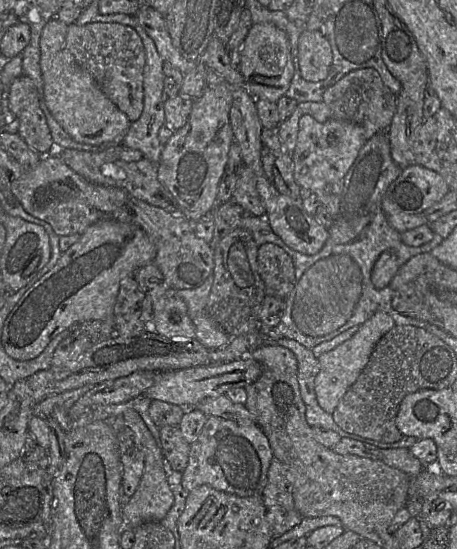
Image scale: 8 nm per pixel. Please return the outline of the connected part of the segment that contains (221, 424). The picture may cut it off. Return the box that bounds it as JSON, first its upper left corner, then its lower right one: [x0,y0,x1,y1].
[180,416,274,497]

